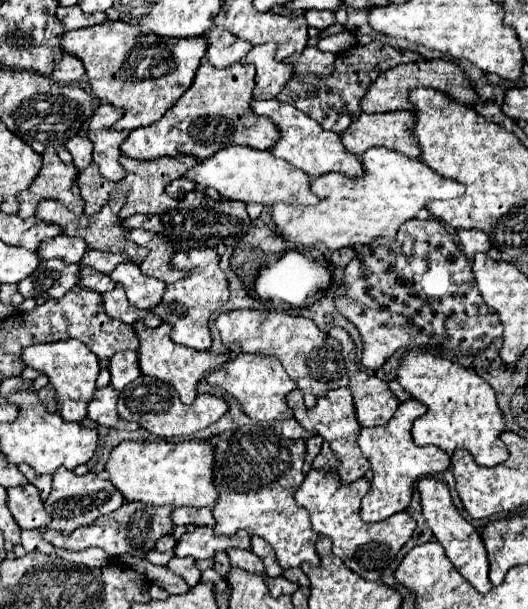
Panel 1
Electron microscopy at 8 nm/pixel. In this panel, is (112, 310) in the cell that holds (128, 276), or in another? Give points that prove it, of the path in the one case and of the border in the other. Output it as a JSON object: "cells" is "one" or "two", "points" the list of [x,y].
{"cells":"two","points":[[117,285],[121,285],[121,287],[125,288],[125,295],[128,297],[129,303],[132,304],[133,307],[148,309],[151,311]]}

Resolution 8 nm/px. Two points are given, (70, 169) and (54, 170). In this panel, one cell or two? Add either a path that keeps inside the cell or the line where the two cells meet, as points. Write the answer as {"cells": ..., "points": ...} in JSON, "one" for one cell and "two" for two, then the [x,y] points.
{"cells":"one","points":[[62,171]]}

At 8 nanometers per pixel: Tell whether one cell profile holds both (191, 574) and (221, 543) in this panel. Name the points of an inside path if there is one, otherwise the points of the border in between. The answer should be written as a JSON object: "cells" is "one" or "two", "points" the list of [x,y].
{"cells":"two","points":[[176,556],[193,556],[197,560]]}

